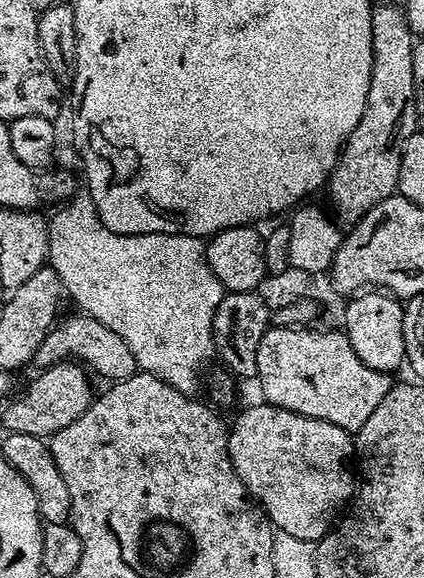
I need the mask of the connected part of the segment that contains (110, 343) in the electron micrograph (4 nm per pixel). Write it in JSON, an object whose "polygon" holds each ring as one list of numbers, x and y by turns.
{"polygon":[[74,312,71,318,64,318,50,329,48,336,44,336,40,348,33,356,33,365,45,368,58,362,77,360,89,367,95,375,98,373,100,377,107,378,105,381,110,384,125,382,138,370,136,360,132,356,132,348,128,348,128,344,124,344,124,340,116,336,112,328,105,327,100,324,100,320,81,312]]}

